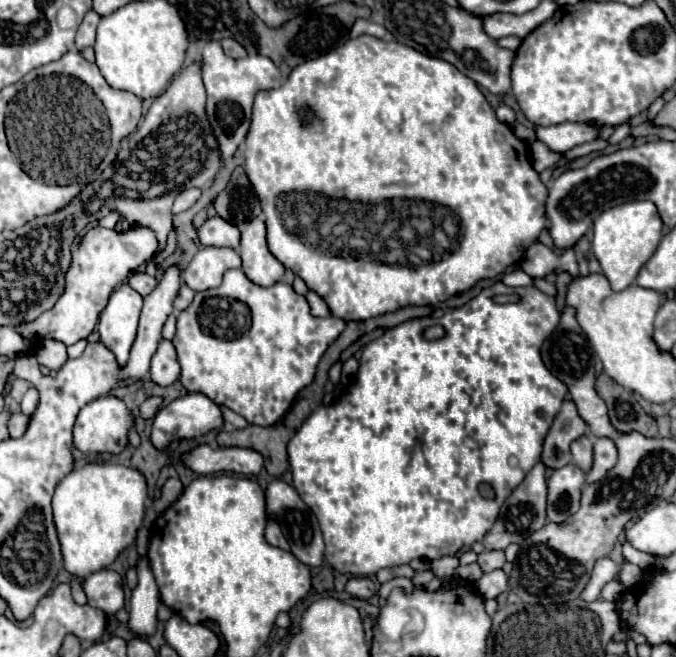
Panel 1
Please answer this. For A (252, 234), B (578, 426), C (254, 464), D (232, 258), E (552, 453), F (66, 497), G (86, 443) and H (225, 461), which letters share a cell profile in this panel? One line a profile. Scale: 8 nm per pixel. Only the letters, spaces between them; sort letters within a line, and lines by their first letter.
A
B E
C H
D
F
G

